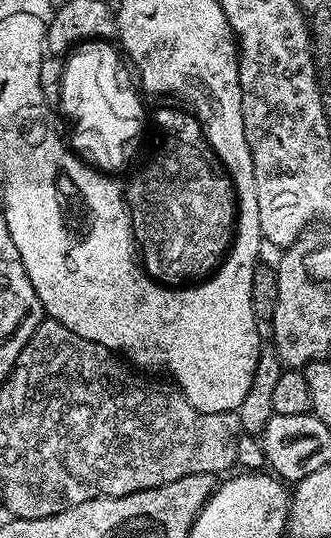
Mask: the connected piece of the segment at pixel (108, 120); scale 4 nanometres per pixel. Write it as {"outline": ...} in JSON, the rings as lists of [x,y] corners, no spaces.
{"outline":[[[96,39],[84,41],[70,50],[63,63],[63,86],[58,104],[63,105],[63,113],[71,124],[70,148],[86,155],[94,168],[115,175],[118,169],[126,167],[127,144],[143,125],[143,101],[127,86],[119,66],[120,50],[111,44],[110,40]]]}

